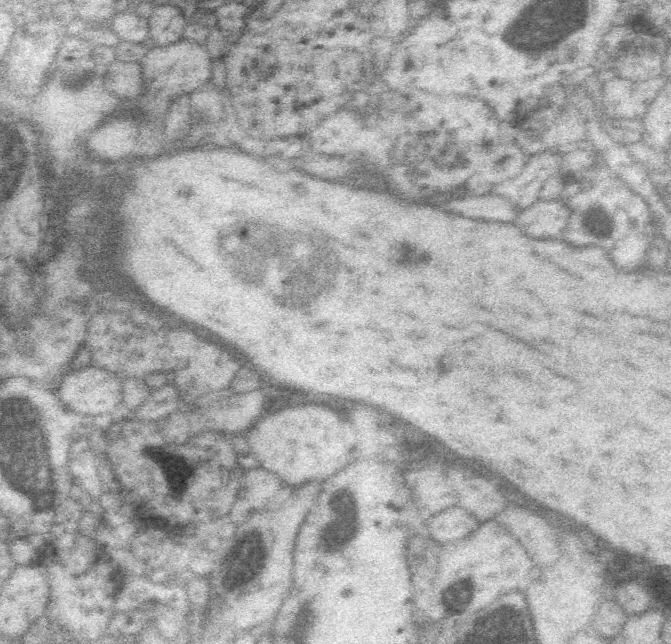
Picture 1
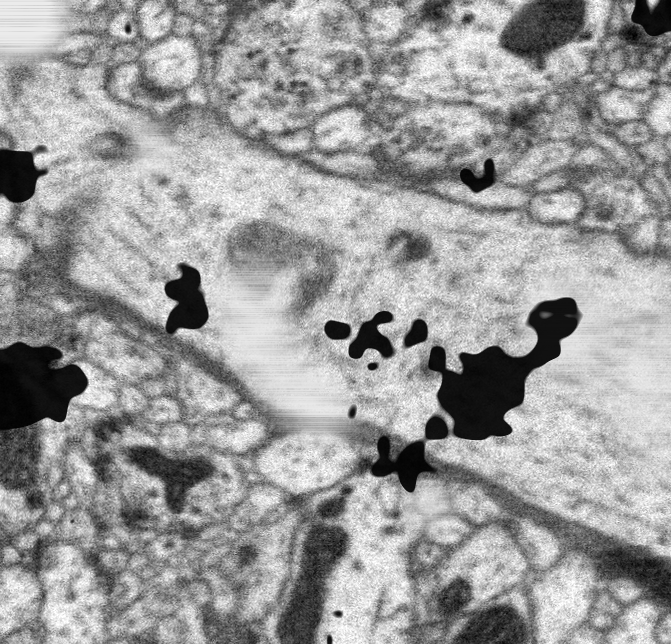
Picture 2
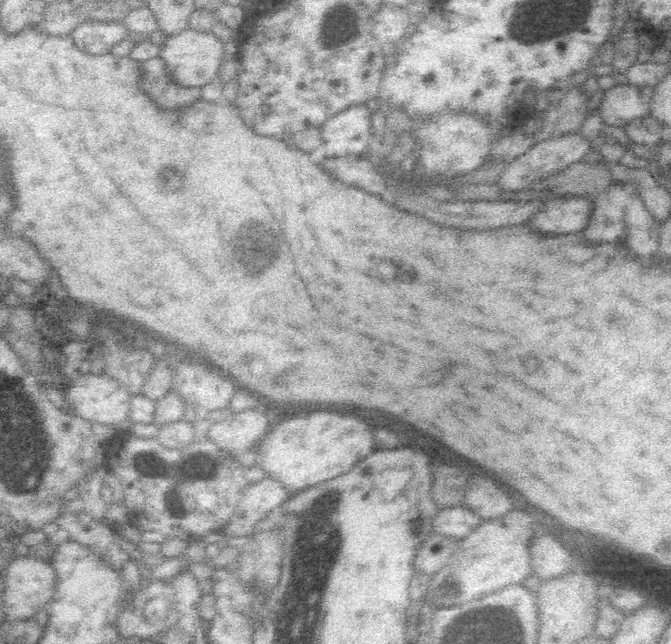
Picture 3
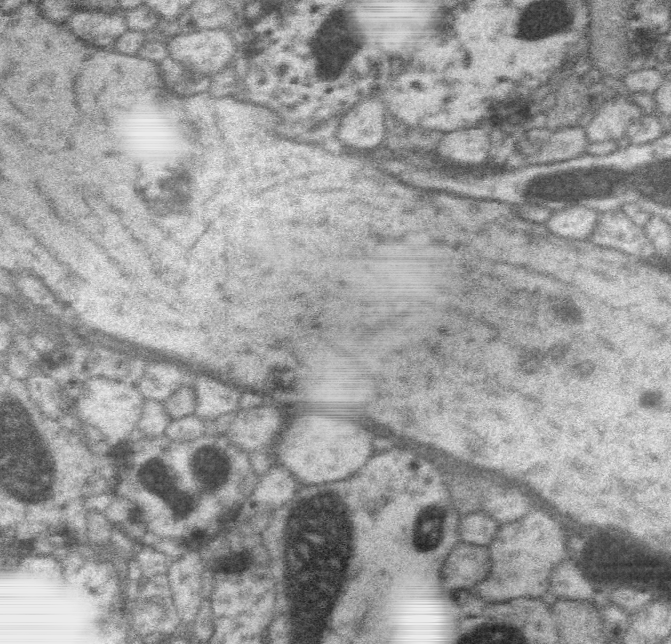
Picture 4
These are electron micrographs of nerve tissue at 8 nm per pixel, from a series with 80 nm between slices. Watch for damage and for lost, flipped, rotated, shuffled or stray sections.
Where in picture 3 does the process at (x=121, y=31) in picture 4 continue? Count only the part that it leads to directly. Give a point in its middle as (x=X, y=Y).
(x=93, y=39)

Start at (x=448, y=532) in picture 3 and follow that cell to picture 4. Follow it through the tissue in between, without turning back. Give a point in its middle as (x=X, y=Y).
(x=476, y=529)

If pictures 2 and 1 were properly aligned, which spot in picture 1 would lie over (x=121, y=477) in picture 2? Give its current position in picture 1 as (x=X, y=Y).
(x=128, y=479)

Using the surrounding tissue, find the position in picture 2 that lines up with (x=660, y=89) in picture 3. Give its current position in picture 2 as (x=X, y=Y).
(x=653, y=96)

